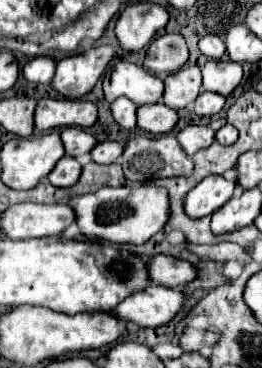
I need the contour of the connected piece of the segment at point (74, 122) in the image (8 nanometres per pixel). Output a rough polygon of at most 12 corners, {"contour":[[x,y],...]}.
{"contour":[[43,98],[35,128],[89,128],[97,106],[85,100]]}

